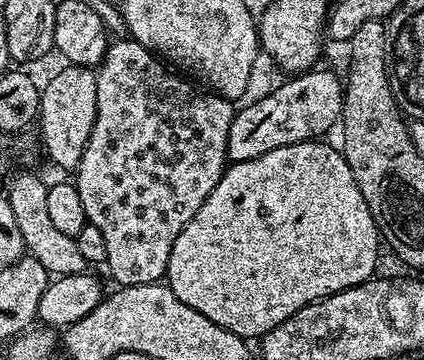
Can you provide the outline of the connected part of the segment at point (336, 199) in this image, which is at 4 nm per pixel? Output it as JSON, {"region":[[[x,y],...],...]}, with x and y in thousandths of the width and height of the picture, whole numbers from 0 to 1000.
{"region":[[[767,389],[677,400],[667,411],[620,422],[620,433],[533,458],[517,511],[498,522],[498,544],[479,556],[479,578],[469,578],[469,589],[450,600],[441,633],[422,644],[403,689],[394,792],[413,811],[413,822],[422,822],[422,833],[432,833],[432,844],[441,844],[441,856],[460,856],[460,867],[479,867],[488,889],[507,889],[507,900],[554,922],[566,939],[606,944],[630,922],[639,922],[639,911],[667,900],[667,889],[696,878],[696,867],[705,867],[705,856],[715,856],[726,839],[755,839],[759,828],[868,783],[892,758],[889,672],[894,683],[889,625],[866,578],[866,556],[856,556],[856,533],[847,533],[847,511],[837,511],[837,489],[828,489],[828,467],[802,414],[792,403],[774,406]]]}

